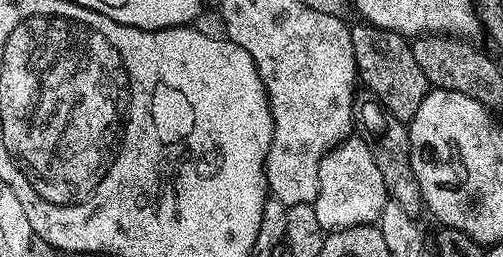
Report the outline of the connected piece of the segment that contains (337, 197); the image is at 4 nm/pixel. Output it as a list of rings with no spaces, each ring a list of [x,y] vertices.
[[[348,136],[341,142],[336,142],[331,150],[321,160],[319,169],[319,191],[314,200],[317,221],[323,225],[324,231],[344,230],[354,226],[369,226],[378,223],[385,204],[389,201],[387,190],[380,169],[370,151],[368,140],[363,136]]]

